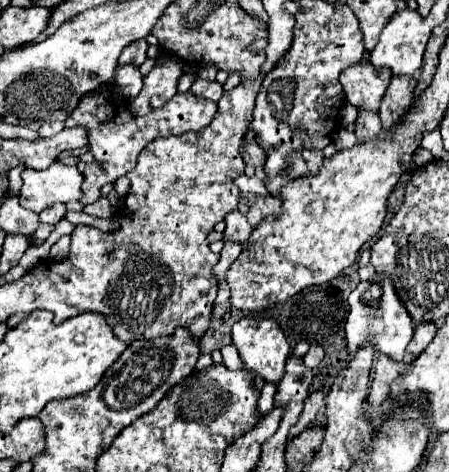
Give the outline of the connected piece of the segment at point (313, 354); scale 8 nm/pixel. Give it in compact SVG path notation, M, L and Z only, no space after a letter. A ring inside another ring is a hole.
M310 345L308 353L302 357L304 365L306 365L308 369L312 369L312 371L316 371L316 369L318 369L318 365L320 365L320 361L322 361L322 359L324 359L324 349L322 349L320 345Z

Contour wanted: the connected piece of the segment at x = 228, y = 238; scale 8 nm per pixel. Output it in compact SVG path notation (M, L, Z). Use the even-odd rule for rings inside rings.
M232 211L230 215L226 215L226 231L224 231L224 243L240 243L242 247L246 245L246 241L250 241L250 235L254 231L254 227L248 223L248 219L240 213L240 211Z

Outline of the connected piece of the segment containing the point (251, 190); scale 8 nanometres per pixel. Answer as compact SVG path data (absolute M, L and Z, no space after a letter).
M240 175L240 177L236 177L236 179L234 179L234 183L236 183L236 185L238 185L238 189L240 189L242 193L246 193L246 195L254 195L254 197L258 197L258 195L268 195L264 181L262 181L262 179L258 179L258 177Z

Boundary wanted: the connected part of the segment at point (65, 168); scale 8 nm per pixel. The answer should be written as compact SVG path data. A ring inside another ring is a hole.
M52 163L50 167L36 171L22 171L22 191L20 203L34 213L52 207L54 203L68 203L72 199L82 199L82 171L78 167L70 167L64 163Z

